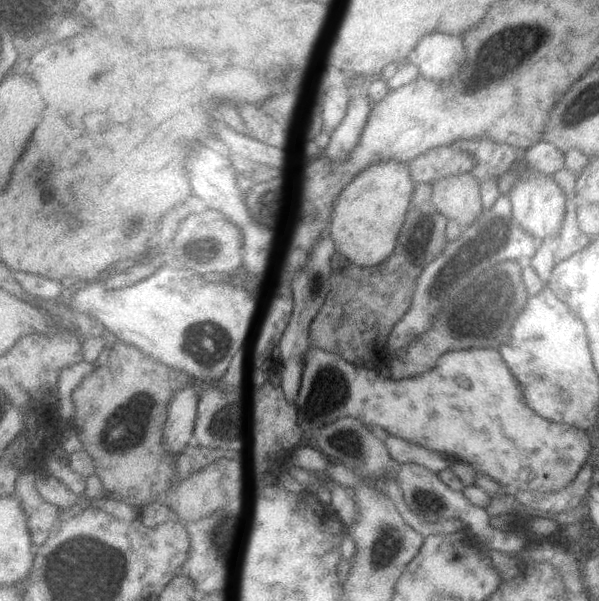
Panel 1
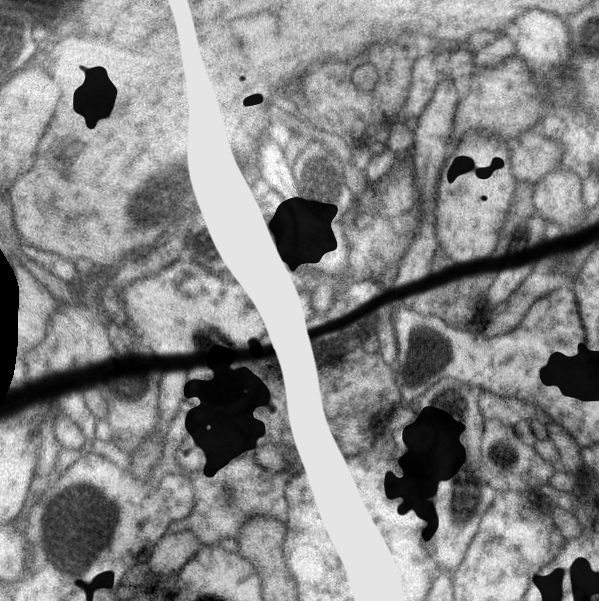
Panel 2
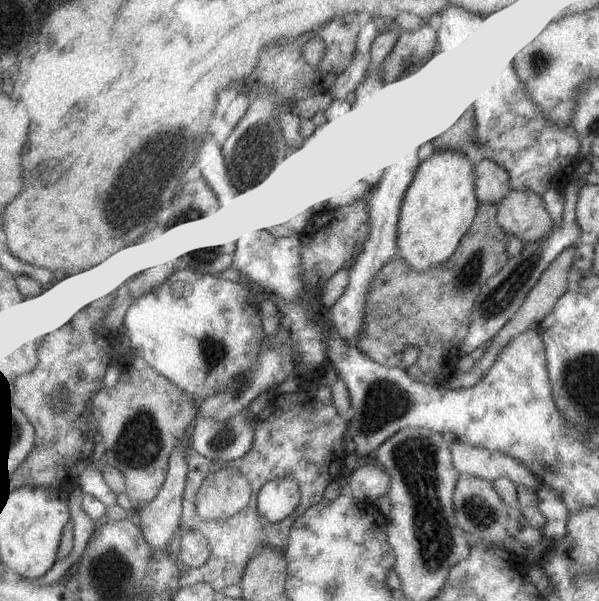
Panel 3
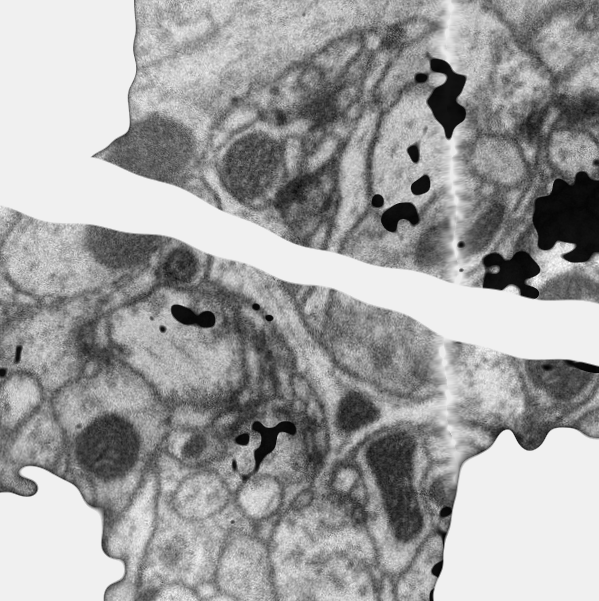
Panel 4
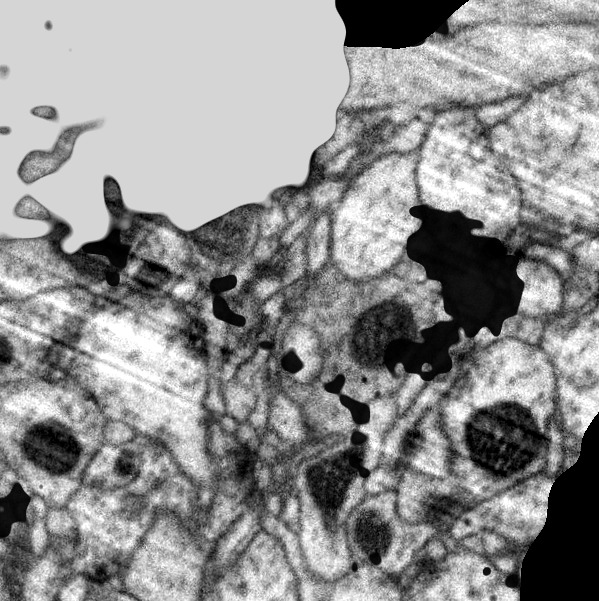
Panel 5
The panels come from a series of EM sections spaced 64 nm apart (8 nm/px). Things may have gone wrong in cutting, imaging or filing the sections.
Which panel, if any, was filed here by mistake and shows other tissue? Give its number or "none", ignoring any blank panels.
none

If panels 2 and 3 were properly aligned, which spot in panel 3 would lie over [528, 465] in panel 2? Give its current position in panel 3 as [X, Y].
[508, 529]

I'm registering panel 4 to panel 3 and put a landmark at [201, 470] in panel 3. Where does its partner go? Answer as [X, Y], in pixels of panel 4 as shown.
[176, 473]

